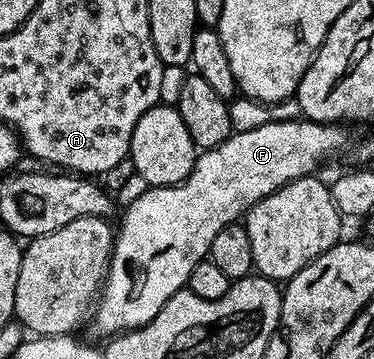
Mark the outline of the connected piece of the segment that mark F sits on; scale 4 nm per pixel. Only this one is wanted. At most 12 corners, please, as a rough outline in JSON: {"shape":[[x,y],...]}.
{"shape":[[345,127],[234,132],[125,205],[92,312],[143,328],[212,238],[315,175]]}

